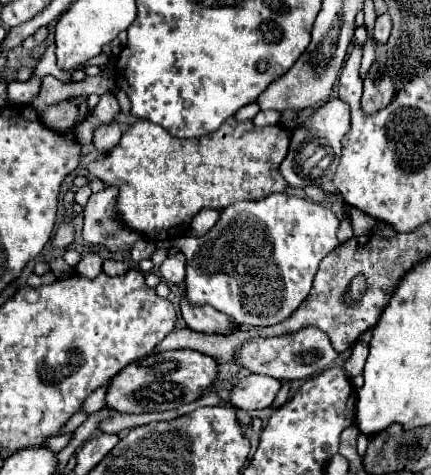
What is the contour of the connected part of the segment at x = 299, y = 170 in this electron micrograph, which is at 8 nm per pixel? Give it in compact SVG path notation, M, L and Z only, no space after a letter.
M335 98L323 104L323 108L317 108L315 114L307 118L291 138L289 154L281 164L283 178L295 188L305 188L309 184L323 186L325 182L331 182L339 166L341 140L345 138L347 130L351 130L351 122L349 122L349 106L345 102Z

